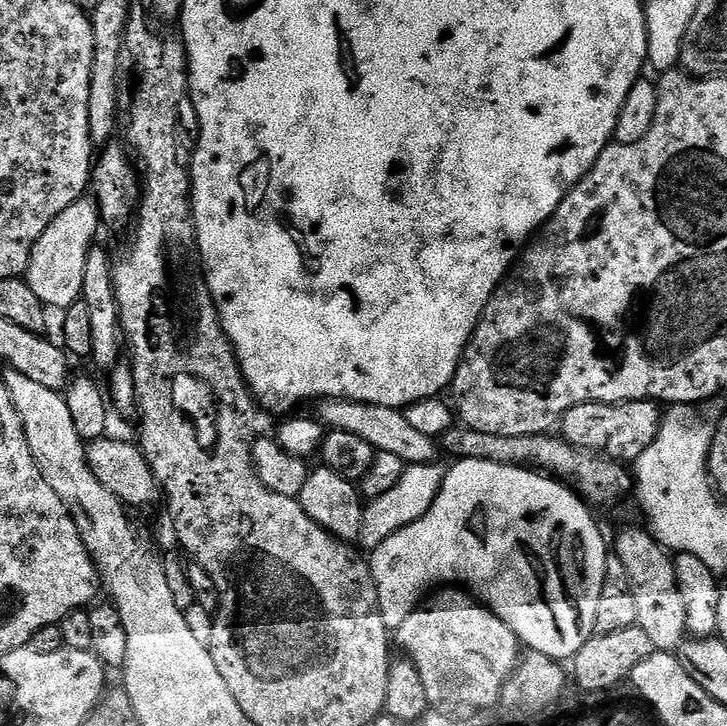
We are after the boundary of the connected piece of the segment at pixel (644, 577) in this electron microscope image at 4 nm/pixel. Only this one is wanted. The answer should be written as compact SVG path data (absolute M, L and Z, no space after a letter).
M644 526L622 529L616 536L614 555L620 559L622 566L626 566L634 602L638 602L638 627L646 630L655 651L675 653L689 635L689 630L686 622L686 605L682 602L678 578L672 565L673 557Z

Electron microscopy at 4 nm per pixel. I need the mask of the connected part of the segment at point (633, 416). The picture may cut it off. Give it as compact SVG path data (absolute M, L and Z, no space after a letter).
M627 400L621 404L603 404L602 402L586 402L566 410L566 414L558 421L558 432L564 441L581 449L601 453L617 462L634 462L658 438L662 423L661 405L655 400Z

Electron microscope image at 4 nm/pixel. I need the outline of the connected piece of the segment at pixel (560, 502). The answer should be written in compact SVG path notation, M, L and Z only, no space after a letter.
M457 459L453 464L452 469L449 467L445 471L442 490L438 494L438 498L434 498L430 510L426 510L426 514L422 514L422 518L418 518L418 522L398 530L398 534L390 534L390 538L386 538L386 542L382 542L382 546L378 546L371 553L370 567L372 577L378 590L380 613L386 622L386 626L390 630L400 628L402 622L406 622L406 618L410 618L410 614L421 607L423 600L420 599L431 588L437 587L436 589L439 589L441 586L465 584L473 592L471 595L479 603L483 604L488 611L494 613L498 618L502 618L502 622L506 622L506 626L510 626L510 630L514 630L514 634L519 638L521 645L525 649L538 654L546 654L550 658L561 662L571 661L572 657L578 654L578 650L582 650L584 643L596 632L598 598L602 598L606 562L610 555L609 545L608 548L604 545L604 536L600 533L600 528L596 525L595 518L592 517L593 509L567 483L561 482L543 471L533 470L528 466L469 459Z

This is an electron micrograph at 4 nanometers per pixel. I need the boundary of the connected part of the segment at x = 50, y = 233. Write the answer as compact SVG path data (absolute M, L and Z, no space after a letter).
M85 198L66 206L50 226L38 238L30 254L26 279L30 290L49 309L63 310L82 297L82 278L86 278L86 258L88 251L97 243L96 231L102 225L100 209L92 198Z

